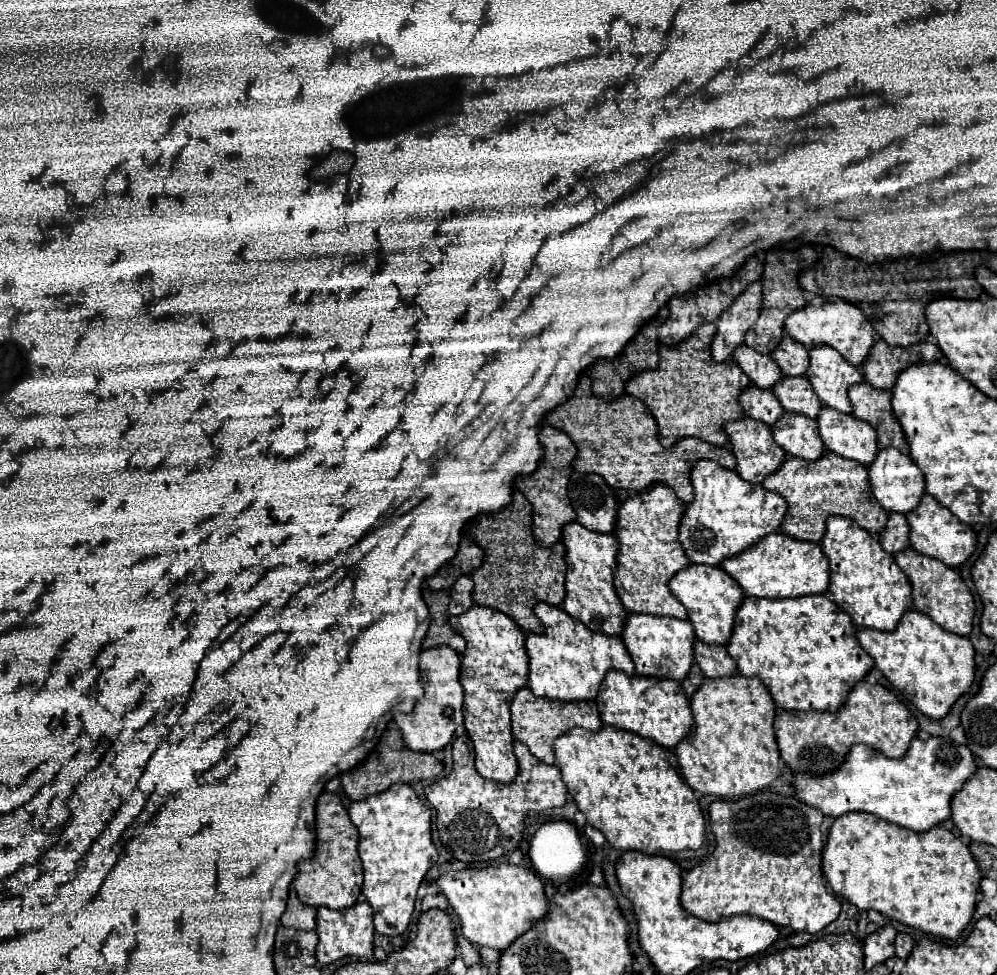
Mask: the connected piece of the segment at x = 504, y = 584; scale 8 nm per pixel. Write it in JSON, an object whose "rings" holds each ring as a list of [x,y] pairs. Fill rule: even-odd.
{"rings":[[[515,489],[513,501],[499,513],[475,517],[467,533],[485,551],[483,565],[471,573],[475,583],[473,601],[477,605],[493,607],[509,615],[523,631],[541,633],[543,625],[533,615],[533,607],[541,601],[549,605],[559,605],[565,597],[565,547],[555,543],[551,547],[541,547],[531,533],[531,503]]]}

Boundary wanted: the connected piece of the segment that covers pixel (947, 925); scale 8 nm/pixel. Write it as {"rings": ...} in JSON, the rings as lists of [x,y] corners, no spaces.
{"rings":[[[855,811],[833,821],[821,853],[821,869],[831,889],[857,909],[875,909],[893,921],[945,939],[957,939],[971,921],[981,879],[969,847],[955,833],[943,827],[913,833]]]}

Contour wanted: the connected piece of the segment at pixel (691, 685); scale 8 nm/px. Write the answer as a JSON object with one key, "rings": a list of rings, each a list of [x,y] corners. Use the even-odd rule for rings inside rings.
{"rings":[[[693,665],[693,669],[689,671],[689,677],[685,681],[681,681],[681,687],[685,687],[687,695],[691,697],[693,691],[697,691],[697,687],[701,685],[701,681],[703,681],[703,673],[701,673],[701,669],[697,665]]]}

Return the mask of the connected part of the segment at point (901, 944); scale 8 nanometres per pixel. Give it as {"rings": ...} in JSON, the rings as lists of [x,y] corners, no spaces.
{"rings":[[[899,933],[895,937],[895,955],[901,957],[901,959],[907,959],[911,949],[913,949],[913,945],[915,945],[915,939],[909,933]]]}

